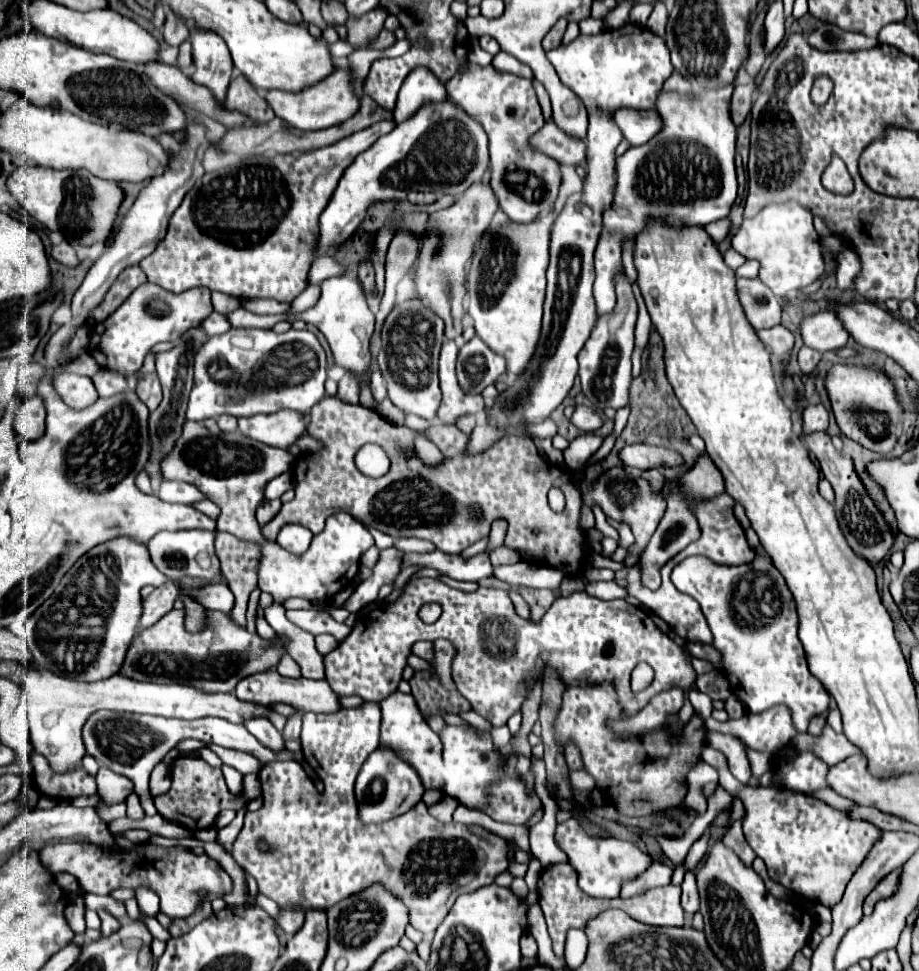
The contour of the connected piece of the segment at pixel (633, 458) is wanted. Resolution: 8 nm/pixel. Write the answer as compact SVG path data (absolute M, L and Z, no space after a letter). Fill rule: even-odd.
M631 444L621 450L621 460L629 468L661 468L661 466L681 466L683 458L675 450L663 446L647 446L647 444Z

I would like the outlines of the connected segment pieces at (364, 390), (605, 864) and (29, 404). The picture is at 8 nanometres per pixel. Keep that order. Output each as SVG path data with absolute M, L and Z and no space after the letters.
M347 272L341 278L325 280L321 284L321 298L319 298L319 302L311 310L299 314L297 320L305 320L305 322L317 326L325 334L337 366L341 366L345 372L349 372L353 376L365 376L367 378L367 380L361 380L359 404L363 404L365 408L381 414L379 412L379 404L373 398L371 386L369 386L369 382L371 382L369 380L369 376L371 376L371 372L369 372L369 364L371 364L369 340L371 340L371 334L373 334L375 316L373 316L373 312L369 312L369 306L365 302L365 294L363 294L363 288L361 288L357 276Z
M571 818L563 824L557 824L555 842L567 854L569 864L575 868L581 890L595 898L617 898L619 890L621 890L621 882L639 875L639 872L643 870L643 856L645 856L645 868L649 868L649 864L653 860L649 854L643 854L631 842L621 842L616 838L601 840L601 838L589 836L575 818Z
M33 396L27 398L15 418L15 430L21 434L25 440L35 440L43 436L43 426L45 426L45 416L47 412L43 410L43 398Z

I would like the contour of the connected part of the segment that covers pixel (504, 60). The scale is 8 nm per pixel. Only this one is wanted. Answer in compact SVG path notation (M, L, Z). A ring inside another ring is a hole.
M499 52L493 58L493 66L497 70L503 70L503 72L511 72L511 74L517 74L517 76L527 76L529 80L533 78L533 70L529 66L525 66L523 62L519 62L515 56L507 54L507 52ZM523 66L525 66L525 72L523 72Z

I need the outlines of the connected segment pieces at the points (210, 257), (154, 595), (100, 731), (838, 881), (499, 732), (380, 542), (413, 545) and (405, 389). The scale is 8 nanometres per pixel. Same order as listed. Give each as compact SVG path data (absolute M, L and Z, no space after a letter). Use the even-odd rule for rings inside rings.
M383 120L361 132L355 132L333 146L311 150L299 158L291 154L251 156L239 164L229 164L217 172L201 176L187 192L181 206L171 216L167 234L153 254L143 258L141 268L147 280L171 292L183 292L195 286L207 286L217 292L241 300L271 298L277 302L293 302L307 288L307 272L311 266L311 246L315 246L315 230L319 230L319 214L325 210L343 170L383 134L391 132L395 120Z
M169 582L161 588L155 588L145 600L143 600L143 614L139 620L139 630L147 630L147 626L153 626L159 618L163 618L175 604L177 590Z
M97 710L87 718L83 726L83 742L87 748L87 754L93 756L97 762L107 766L109 770L123 774L135 782L135 790L139 794L141 806L147 816L155 816L153 796L149 794L149 776L155 764L161 762L161 758L175 748L181 740L195 738L203 742L213 742L225 748L235 748L249 752L257 756L263 764L273 760L291 760L291 752L283 752L281 756L275 756L269 748L259 744L259 740L253 738L253 734L241 726L225 722L223 718L199 718L199 720L177 720L177 718L163 718L163 716L151 716L151 714L127 714L127 712L113 712L113 710Z
M711 746L703 748L703 760L719 772L719 784L743 800L743 832L749 846L765 862L769 878L807 900L833 908L883 832L867 820L851 820L847 810L831 808L805 794L791 794L791 790L779 788L747 788L729 772L725 754Z
M504 725L499 728L493 728L491 730L491 736L493 738L495 749L504 752L504 751L510 751L510 740L512 738L510 731L507 727L507 725Z
M367 526L367 530L369 530L369 532L371 532L371 536L375 538L375 546L377 546L379 550L385 550L385 548L393 546L393 538L391 538L391 536L383 534L381 530L371 530L371 526Z
M401 538L395 540L395 548L405 550L405 552L425 552L427 550L435 550L435 546L431 542L421 542L421 540L409 540L409 538Z
M407 300L395 304L381 328L383 346L377 354L377 362L385 376L389 398L401 410L427 420L433 420L437 416L437 408L441 404L437 360L443 344L443 328L443 320L421 300Z

